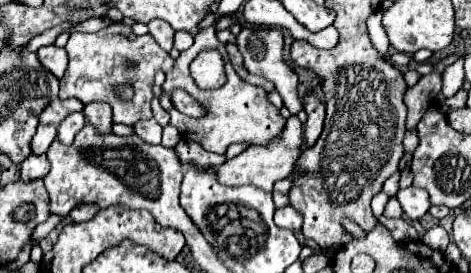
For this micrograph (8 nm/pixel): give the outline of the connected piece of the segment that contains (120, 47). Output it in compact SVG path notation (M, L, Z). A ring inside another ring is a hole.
M116 22L110 24L108 28L88 34L88 32L70 32L70 40L66 44L66 52L68 52L68 70L60 80L60 92L58 96L62 100L66 98L78 98L84 104L88 102L108 102L114 110L114 122L122 122L132 126L134 122L142 120L142 118L150 118L152 110L150 110L150 100L152 100L152 84L154 84L154 72L162 70L168 72L172 68L172 58L168 52L160 50L160 46L156 46L152 36L136 36L132 34L132 28ZM134 48L142 48L140 56L138 56L138 64L134 66ZM118 84L130 84L134 90L134 96L130 100L122 100L114 94L114 88Z

